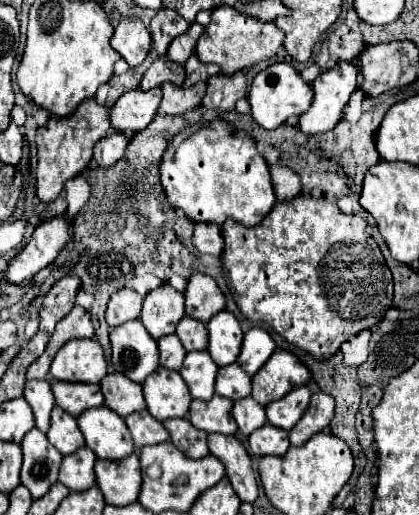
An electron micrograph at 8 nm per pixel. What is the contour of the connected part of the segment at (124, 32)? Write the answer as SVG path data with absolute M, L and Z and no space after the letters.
M123 17L115 27L111 47L121 53L129 67L137 67L151 49L151 37L139 17Z

